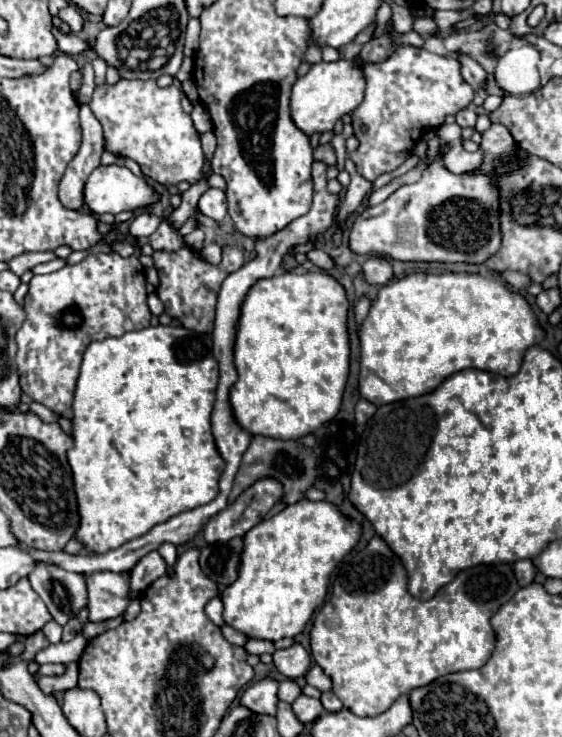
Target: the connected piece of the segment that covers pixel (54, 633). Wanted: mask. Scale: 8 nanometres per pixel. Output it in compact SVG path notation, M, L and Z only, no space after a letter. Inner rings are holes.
M55 620L48 622L43 628L42 632L50 643L55 644L61 641L63 627L60 626Z

